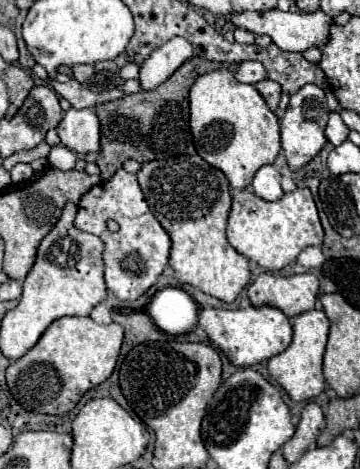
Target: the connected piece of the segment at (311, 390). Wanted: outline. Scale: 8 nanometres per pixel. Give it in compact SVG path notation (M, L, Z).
M312 309L312 311L304 311L304 313L296 315L292 319L292 325L294 325L294 337L292 337L290 347L286 351L274 355L268 361L268 371L286 389L286 393L290 395L292 401L308 401L324 391L322 355L324 355L326 341L328 341L330 321L324 311Z

